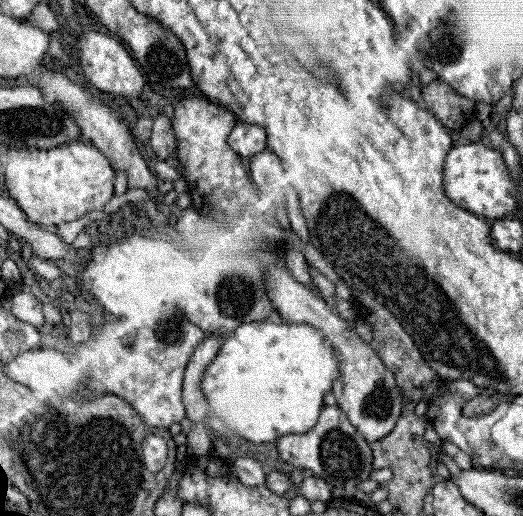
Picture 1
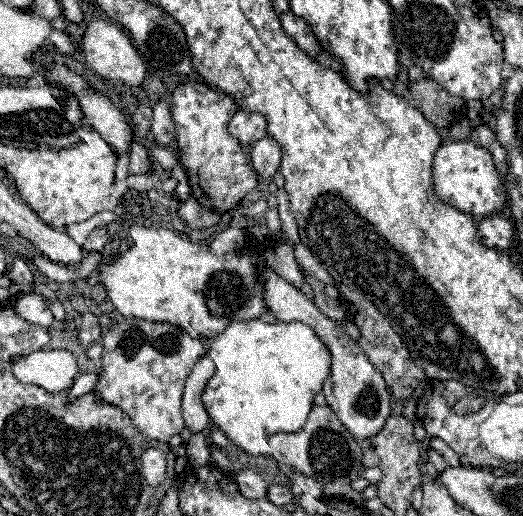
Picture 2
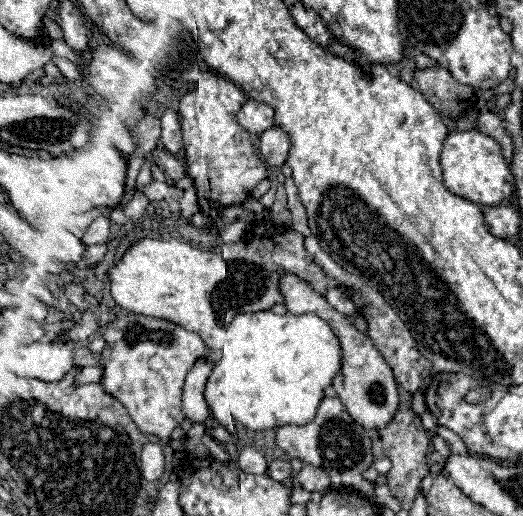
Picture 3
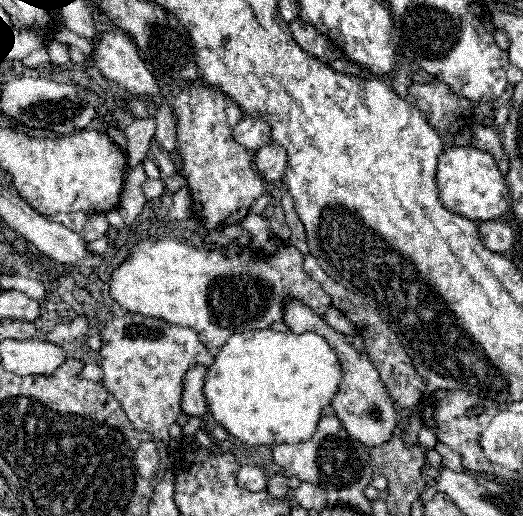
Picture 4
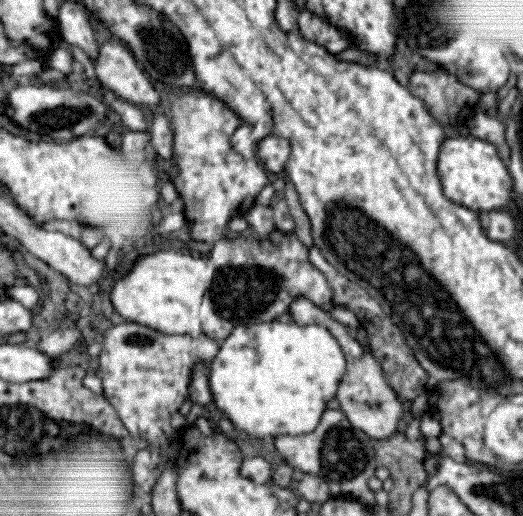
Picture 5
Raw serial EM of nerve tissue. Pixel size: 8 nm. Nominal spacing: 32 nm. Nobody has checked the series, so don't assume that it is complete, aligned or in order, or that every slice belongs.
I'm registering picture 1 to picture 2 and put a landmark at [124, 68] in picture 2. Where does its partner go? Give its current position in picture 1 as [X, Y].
[123, 81]

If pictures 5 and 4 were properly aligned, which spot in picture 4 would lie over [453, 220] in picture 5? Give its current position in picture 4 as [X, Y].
[450, 229]

